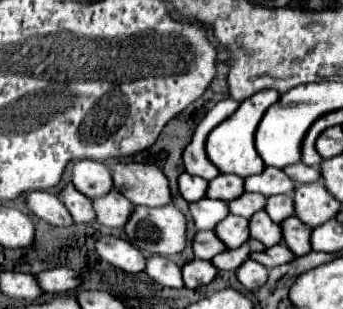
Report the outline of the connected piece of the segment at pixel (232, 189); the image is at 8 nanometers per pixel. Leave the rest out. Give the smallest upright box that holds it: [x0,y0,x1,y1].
[208,174,244,202]

